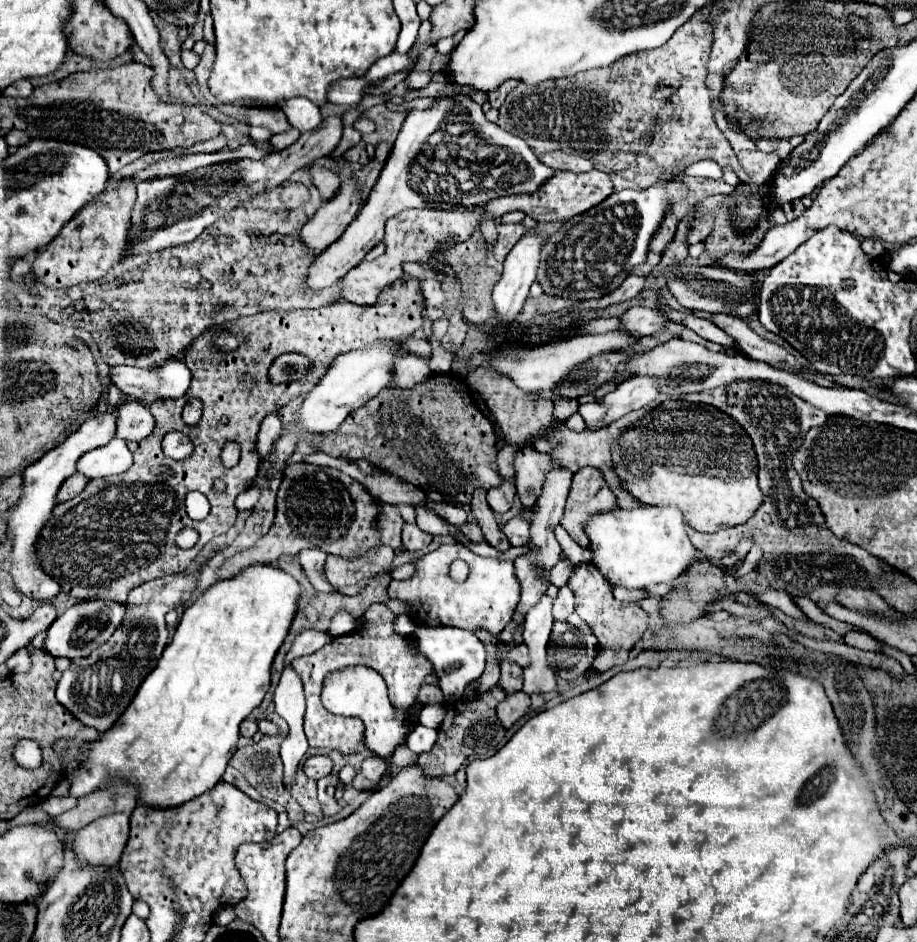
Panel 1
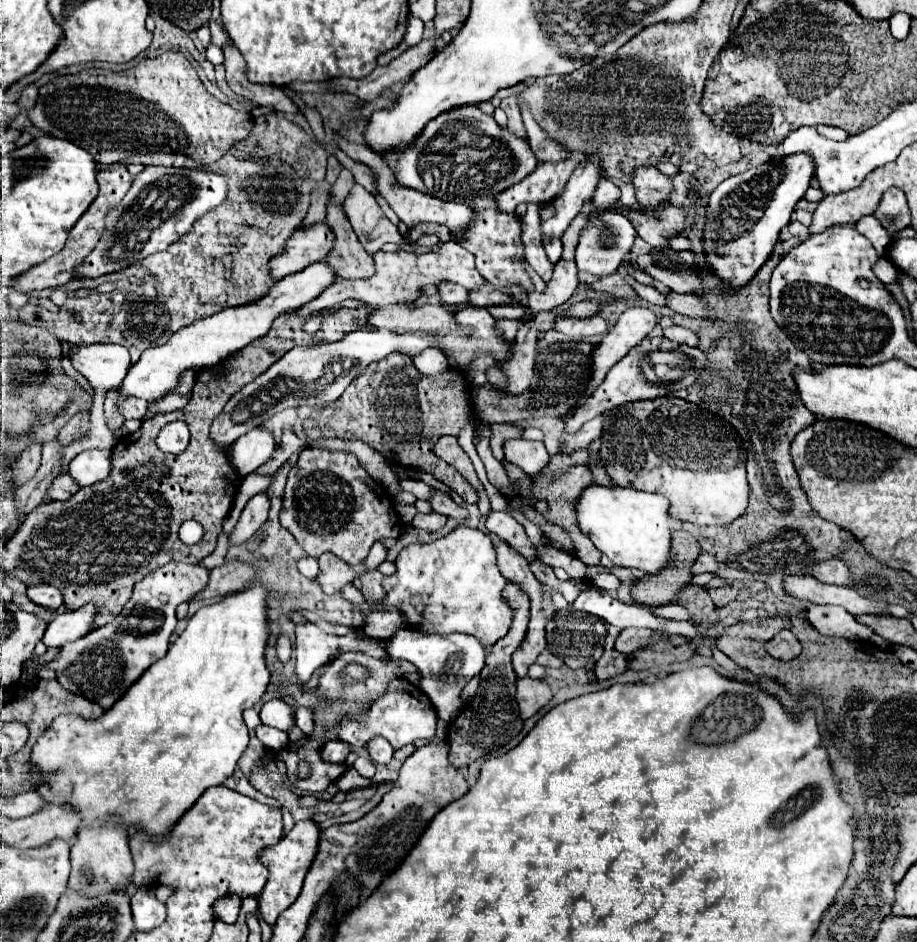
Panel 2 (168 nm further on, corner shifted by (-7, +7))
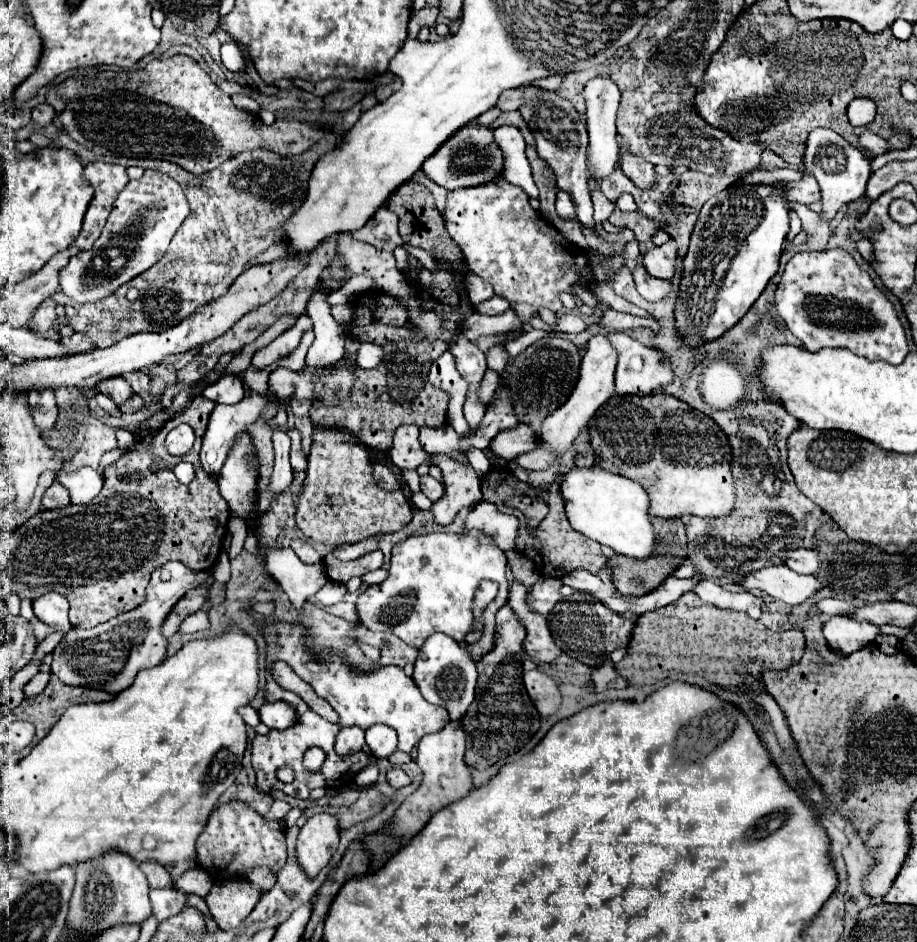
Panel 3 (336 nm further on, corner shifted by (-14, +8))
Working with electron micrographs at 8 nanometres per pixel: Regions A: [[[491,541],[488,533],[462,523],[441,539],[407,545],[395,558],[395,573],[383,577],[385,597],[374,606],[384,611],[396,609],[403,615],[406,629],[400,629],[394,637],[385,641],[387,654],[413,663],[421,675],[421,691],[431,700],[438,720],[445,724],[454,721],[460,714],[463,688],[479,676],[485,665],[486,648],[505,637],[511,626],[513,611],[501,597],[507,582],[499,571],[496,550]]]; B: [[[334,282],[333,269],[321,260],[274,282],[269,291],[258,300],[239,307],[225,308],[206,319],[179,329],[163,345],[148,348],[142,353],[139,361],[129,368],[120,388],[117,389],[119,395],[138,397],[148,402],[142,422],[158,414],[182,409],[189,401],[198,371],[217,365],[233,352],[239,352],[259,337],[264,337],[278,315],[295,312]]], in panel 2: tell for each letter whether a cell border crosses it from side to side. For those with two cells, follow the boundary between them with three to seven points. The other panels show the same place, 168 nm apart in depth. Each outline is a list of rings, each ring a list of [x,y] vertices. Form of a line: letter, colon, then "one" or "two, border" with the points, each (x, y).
A: two, border (406, 628), (425, 633), (462, 632), (474, 636), (486, 647)
B: two, border (197, 372), (188, 368), (169, 392), (148, 402)

